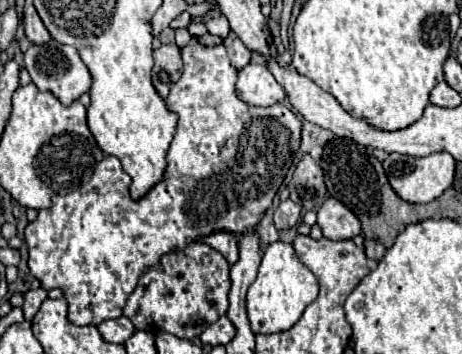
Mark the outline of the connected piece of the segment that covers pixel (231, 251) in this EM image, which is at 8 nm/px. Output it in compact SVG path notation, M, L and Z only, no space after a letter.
M211 233L211 237L203 237L201 243L207 243L209 247L221 251L229 263L235 263L239 259L235 233Z

